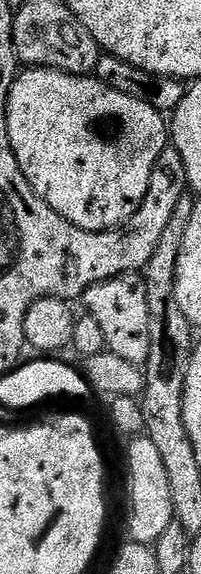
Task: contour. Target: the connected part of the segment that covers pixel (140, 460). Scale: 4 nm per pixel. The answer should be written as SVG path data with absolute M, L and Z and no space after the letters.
M141 434L129 439L124 464L128 467L128 537L133 544L155 545L172 523L174 505L170 498L165 463L150 438Z

